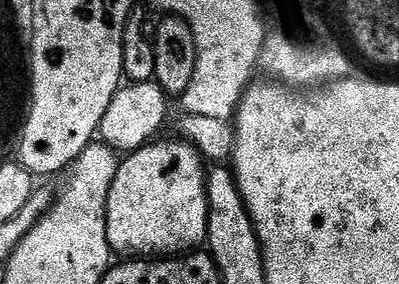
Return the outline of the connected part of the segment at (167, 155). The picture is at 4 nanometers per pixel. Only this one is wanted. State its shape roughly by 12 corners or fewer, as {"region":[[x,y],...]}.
{"region":[[177,138],[124,157],[112,251],[177,256],[208,232],[205,160]]}

